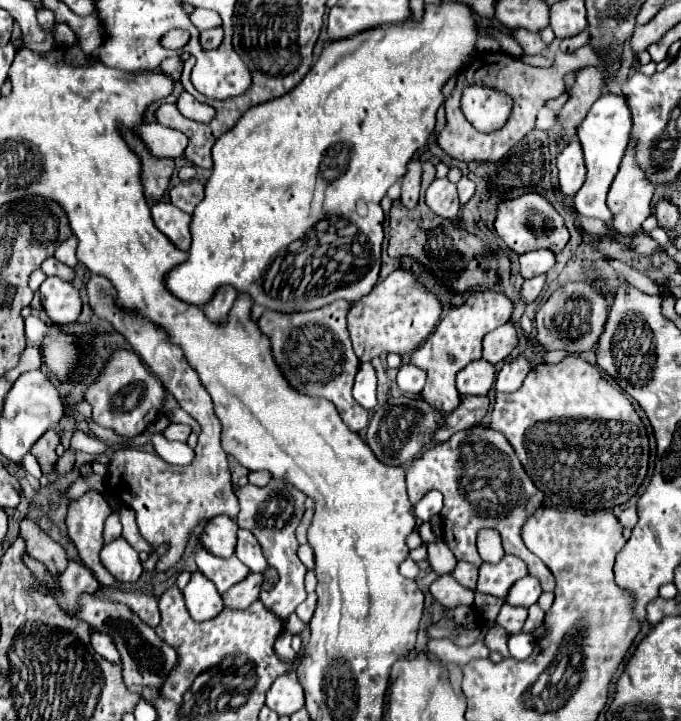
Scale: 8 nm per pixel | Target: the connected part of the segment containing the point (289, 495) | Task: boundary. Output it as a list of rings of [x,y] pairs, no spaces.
[[[270,480],[270,484],[264,488],[256,488],[256,486],[250,488],[250,502],[262,502],[262,500],[266,500],[266,512],[250,512],[250,522],[238,522],[238,526],[250,530],[258,538],[262,552],[268,560],[268,566],[278,570],[278,576],[280,576],[278,584],[268,592],[260,592],[259,598],[268,610],[272,610],[276,616],[286,620],[296,610],[296,606],[306,600],[306,590],[304,590],[306,566],[296,556],[298,542],[294,534],[304,514],[306,496],[292,484],[286,484],[282,480]]]

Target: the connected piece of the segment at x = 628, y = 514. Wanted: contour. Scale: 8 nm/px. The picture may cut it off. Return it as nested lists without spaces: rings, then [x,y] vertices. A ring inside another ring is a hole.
[[[634,506],[624,508],[622,514],[620,514],[618,518],[620,518],[620,524],[622,524],[624,528],[632,528],[632,526],[636,524],[636,520],[638,520],[638,516],[636,516],[636,508],[634,508]]]

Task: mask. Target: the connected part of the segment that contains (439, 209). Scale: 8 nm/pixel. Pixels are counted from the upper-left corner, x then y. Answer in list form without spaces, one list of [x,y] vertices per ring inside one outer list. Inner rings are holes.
[[[436,178],[426,190],[428,208],[442,218],[456,218],[458,214],[458,192],[456,184],[448,178]]]

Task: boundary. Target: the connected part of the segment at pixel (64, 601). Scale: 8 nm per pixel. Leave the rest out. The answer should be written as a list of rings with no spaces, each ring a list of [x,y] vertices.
[[[68,562],[68,568],[60,574],[60,588],[64,594],[56,598],[56,602],[62,610],[72,612],[78,606],[78,596],[82,592],[94,592],[96,588],[100,588],[100,584],[84,564]]]

